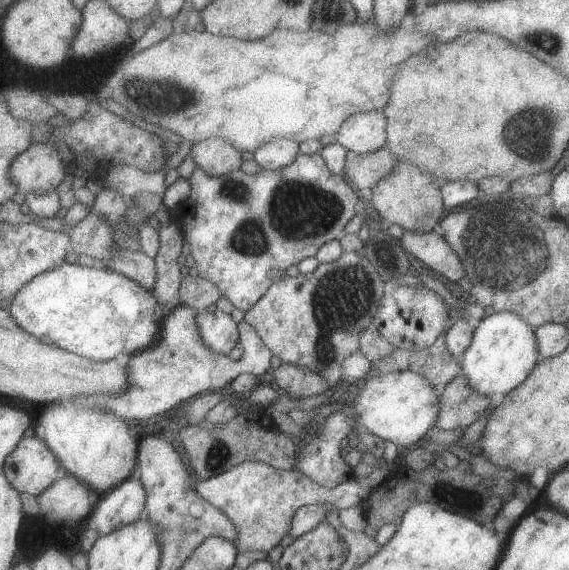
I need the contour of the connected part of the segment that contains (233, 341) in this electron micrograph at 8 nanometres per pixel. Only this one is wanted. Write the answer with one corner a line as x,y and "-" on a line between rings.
207,309
198,313
198,323
205,344
215,352
231,354
242,342
240,324
232,314

